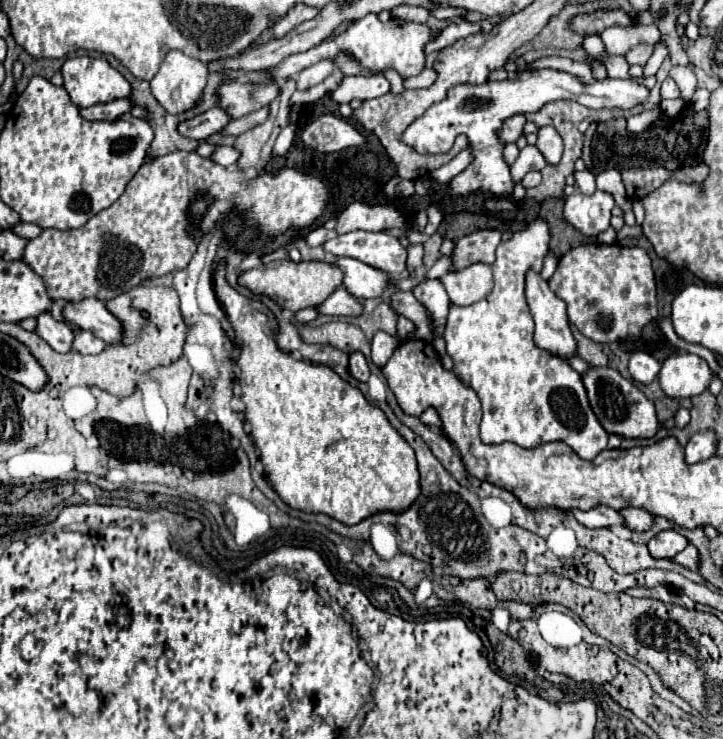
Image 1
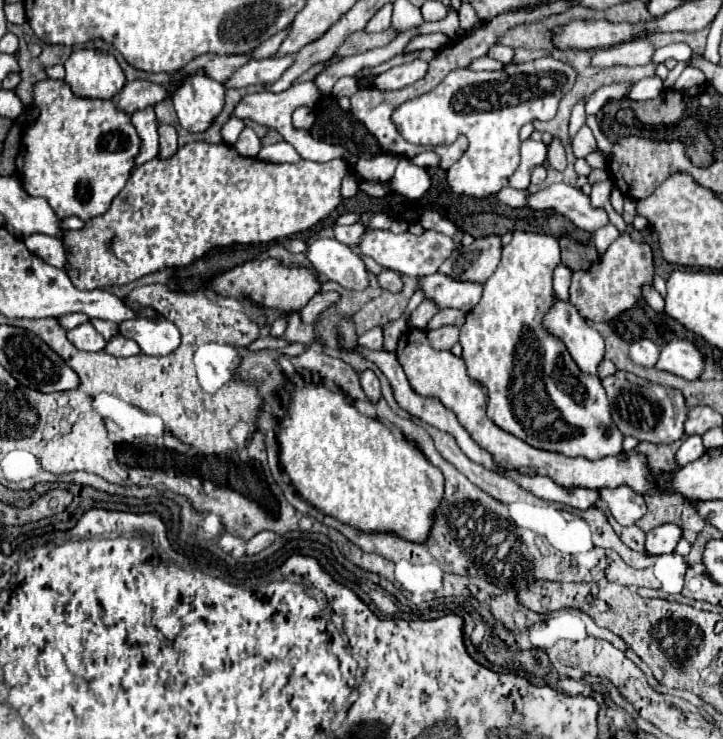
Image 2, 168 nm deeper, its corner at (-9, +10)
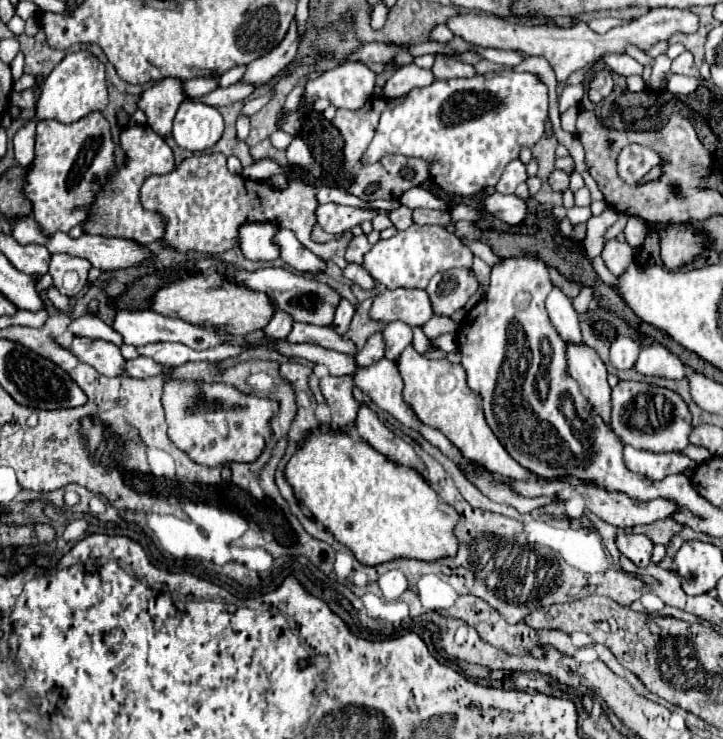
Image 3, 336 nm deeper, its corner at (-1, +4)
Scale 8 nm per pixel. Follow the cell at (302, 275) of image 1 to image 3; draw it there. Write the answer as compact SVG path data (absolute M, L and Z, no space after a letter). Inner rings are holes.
M210 274L196 278L180 278L168 286L162 286L160 290L154 292L150 310L162 316L174 316L186 320L202 328L222 330L234 336L246 336L268 324L268 320L274 314L274 304L268 300L266 294L246 290L234 282L224 280L218 274Z

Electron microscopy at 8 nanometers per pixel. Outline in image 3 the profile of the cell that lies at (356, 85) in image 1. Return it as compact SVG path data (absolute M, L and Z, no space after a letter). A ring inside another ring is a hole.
M414 62L408 64L408 66L402 66L390 80L388 84L384 86L384 94L388 98L398 98L398 96L406 96L412 88L418 88L418 86L428 86L432 84L436 78L432 74L432 70L424 70L424 68L418 68Z

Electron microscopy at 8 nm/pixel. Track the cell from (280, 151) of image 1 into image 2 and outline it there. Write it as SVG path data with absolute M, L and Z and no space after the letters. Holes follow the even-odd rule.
M280 140L270 146L262 146L262 150L258 152L258 158L266 162L290 162L290 164L300 160L294 146L290 146L286 140Z

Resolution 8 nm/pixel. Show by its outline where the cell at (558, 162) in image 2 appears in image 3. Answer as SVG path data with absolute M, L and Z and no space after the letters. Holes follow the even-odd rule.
M554 170L550 174L550 186L554 192L566 192L568 190L568 184L570 184L570 176L566 172L560 172L560 170Z

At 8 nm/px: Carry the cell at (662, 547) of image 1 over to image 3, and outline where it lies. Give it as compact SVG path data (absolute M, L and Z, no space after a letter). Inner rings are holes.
M620 532L616 536L616 546L636 566L644 568L644 566L650 564L650 554L652 554L654 544L646 536L642 536L642 534L622 534Z

